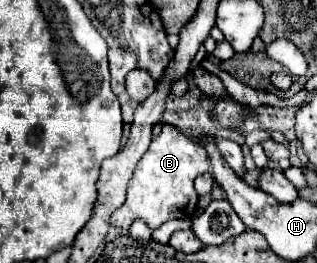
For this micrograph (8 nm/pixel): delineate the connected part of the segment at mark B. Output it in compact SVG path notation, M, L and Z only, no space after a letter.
M155 123L153 141L143 159L137 163L135 173L127 187L125 203L111 215L111 227L117 229L119 235L129 233L133 221L141 219L151 231L169 219L191 219L197 213L197 191L193 181L199 173L207 173L211 167L207 153L189 137L185 137L171 123Z

